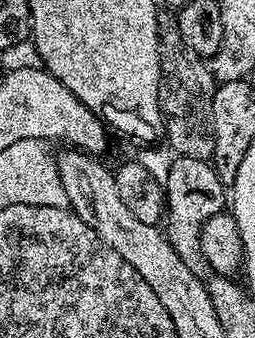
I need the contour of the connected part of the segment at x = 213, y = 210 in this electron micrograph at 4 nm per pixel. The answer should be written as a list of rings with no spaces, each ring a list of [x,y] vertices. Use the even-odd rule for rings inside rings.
[[[184,156],[173,158],[172,161],[173,163],[168,167],[168,180],[165,178],[162,183],[166,200],[166,224],[168,223],[166,234],[174,253],[178,253],[178,257],[182,257],[182,261],[186,261],[186,265],[195,275],[204,277],[209,274],[210,268],[208,262],[204,260],[204,254],[200,248],[202,225],[206,225],[206,221],[210,221],[210,217],[221,214],[225,210],[226,185],[220,180],[218,173],[212,168],[209,161],[194,160]]]

